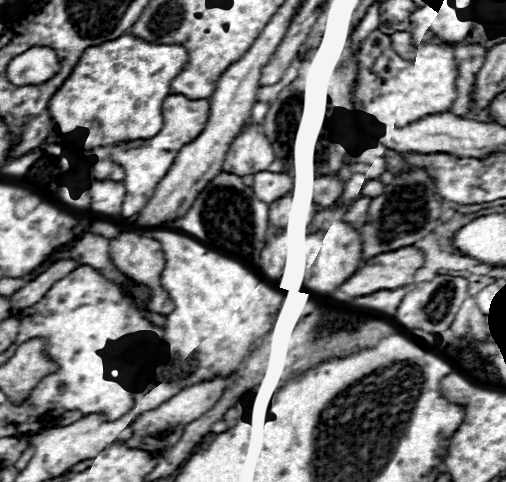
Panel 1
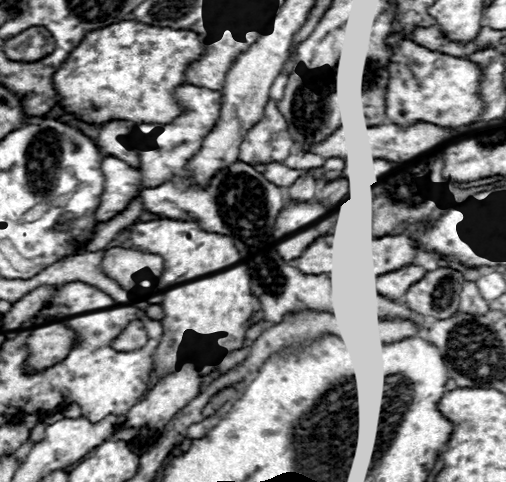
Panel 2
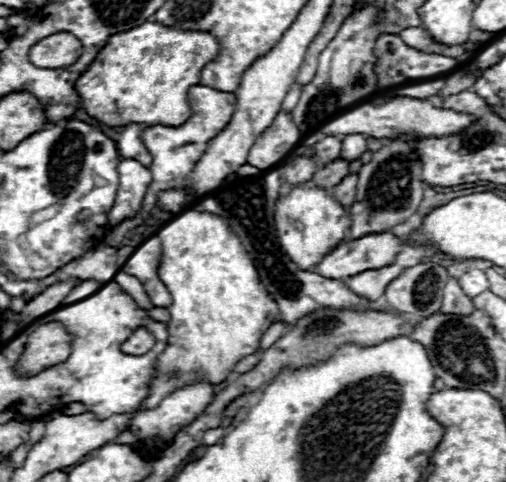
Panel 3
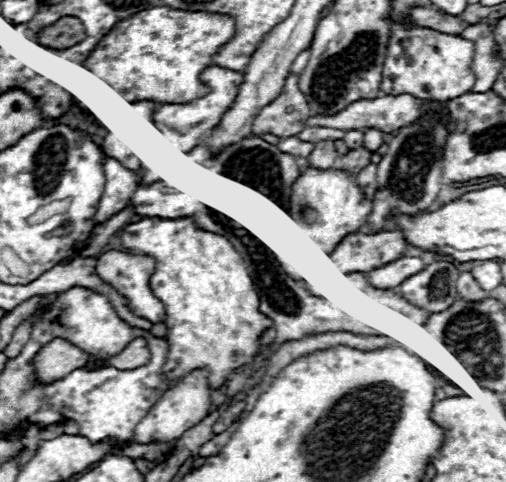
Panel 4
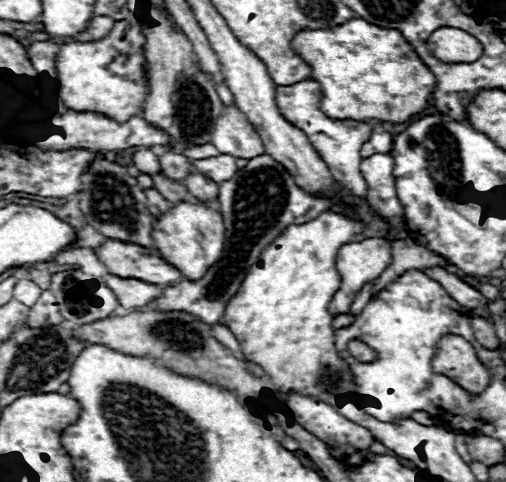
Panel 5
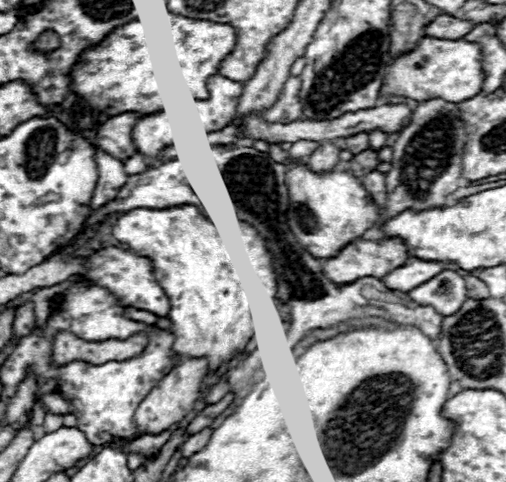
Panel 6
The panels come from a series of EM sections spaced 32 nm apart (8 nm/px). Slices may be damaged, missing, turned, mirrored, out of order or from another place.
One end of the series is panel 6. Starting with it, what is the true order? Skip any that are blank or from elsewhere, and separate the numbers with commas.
6, 4, 2, 3, 5, 1

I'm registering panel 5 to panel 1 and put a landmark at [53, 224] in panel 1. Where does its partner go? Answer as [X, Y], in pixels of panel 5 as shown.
[445, 234]

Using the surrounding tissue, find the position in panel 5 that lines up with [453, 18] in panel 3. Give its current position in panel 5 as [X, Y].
[59, 6]

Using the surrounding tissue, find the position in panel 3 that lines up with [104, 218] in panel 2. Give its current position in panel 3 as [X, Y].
[117, 216]

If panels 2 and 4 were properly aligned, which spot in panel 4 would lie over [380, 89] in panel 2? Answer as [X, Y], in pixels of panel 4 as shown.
[374, 65]

